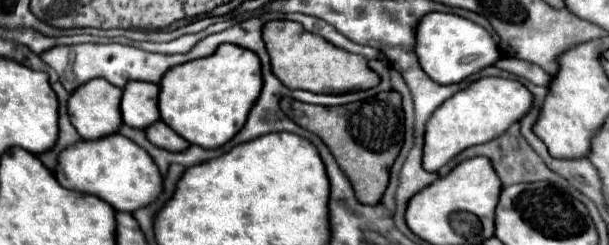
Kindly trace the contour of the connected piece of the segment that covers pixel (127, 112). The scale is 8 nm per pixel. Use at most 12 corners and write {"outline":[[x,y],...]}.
{"outline":[[158,85],[122,89],[122,121],[146,129],[158,115]]}

